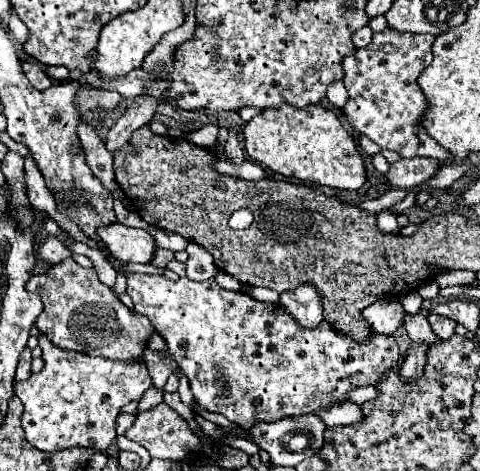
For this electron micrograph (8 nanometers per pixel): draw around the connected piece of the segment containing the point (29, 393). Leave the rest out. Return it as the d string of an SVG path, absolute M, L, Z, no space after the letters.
M38 335L38 341L44 351L44 369L16 383L16 395L24 403L22 427L26 439L40 451L60 451L68 447L106 451L116 439L114 423L120 407L138 401L144 391L152 387L148 369L142 363L120 363L76 351L60 351L42 335Z

